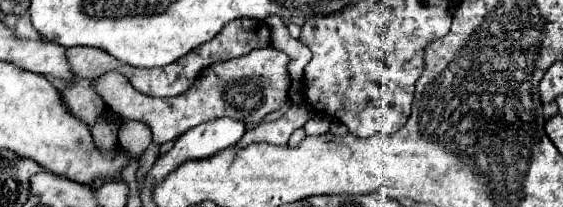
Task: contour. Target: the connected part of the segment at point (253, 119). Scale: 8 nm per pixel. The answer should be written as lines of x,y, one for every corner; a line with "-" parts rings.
259,48
241,56
239,60
227,60
223,64
211,66
203,76
183,94
173,98
151,98
137,92
129,80
119,72
109,72
95,82
95,88
103,96
103,100
115,110
123,120
139,120
147,124
153,132
155,144
165,144
187,132
189,128
209,122
215,118
235,118
243,124
259,124
269,112
279,110
287,102
291,76
287,70
289,58
271,48

